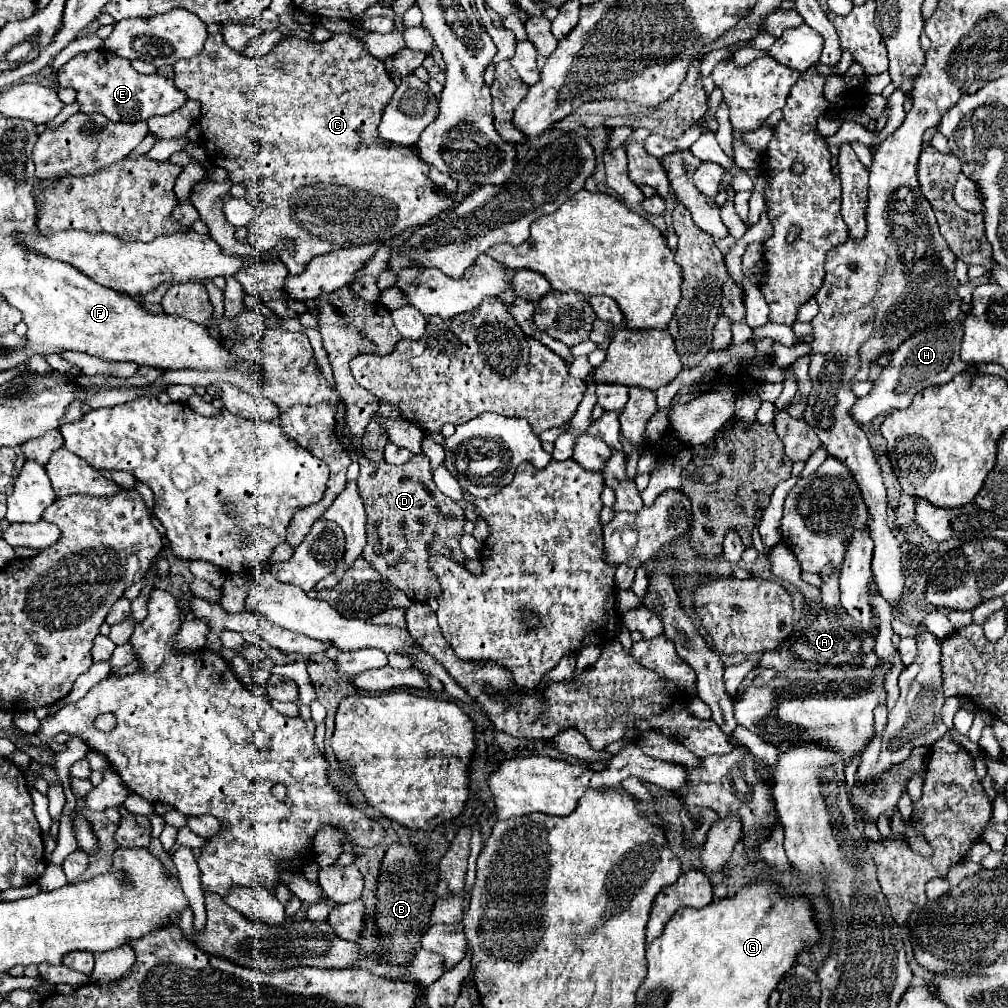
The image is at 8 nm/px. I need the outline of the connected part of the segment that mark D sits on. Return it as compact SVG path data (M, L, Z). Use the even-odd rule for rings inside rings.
M426 454L412 456L404 466L360 460L358 488L366 508L366 546L362 558L370 562L384 580L400 588L414 602L428 602L442 594L438 576L430 570L430 556L446 556L464 564L460 548L464 534L464 510L444 496L430 474Z

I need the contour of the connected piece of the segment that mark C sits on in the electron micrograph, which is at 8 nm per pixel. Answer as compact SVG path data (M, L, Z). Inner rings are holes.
M214 34L214 36L208 36L202 54L174 64L174 82L176 82L176 88L188 96L188 100L198 100L202 104L202 110L200 110L202 142L208 150L208 156L212 158L212 162L216 166L228 170L232 182L246 184L246 200L256 210L256 218L248 226L247 242L256 248L262 248L262 250L274 250L274 248L278 250L280 242L288 242L288 246L278 250L278 254L280 254L280 260L286 264L288 274L292 274L292 276L302 272L306 268L306 262L310 262L310 258L314 258L316 254L326 254L332 250L362 246L362 244L370 244L370 242L386 242L388 238L398 236L402 230L406 230L410 226L426 224L438 212L450 208L454 202L454 198L434 192L430 178L426 174L422 174L422 162L416 158L416 154L412 154L410 148L394 146L392 142L386 142L382 138L370 138L370 116L368 116L370 108L368 106L378 104L380 96L368 96L368 94L394 92L396 84L392 82L390 74L386 72L384 62L370 56L364 50L364 46L358 40L354 40L350 34L336 34L328 42L308 42L308 40L300 40L300 38L284 38L266 56L260 56L260 58L248 58L240 52L234 52L230 46L226 46L226 42L222 40L222 34ZM344 94L362 94L362 96L340 98Z

